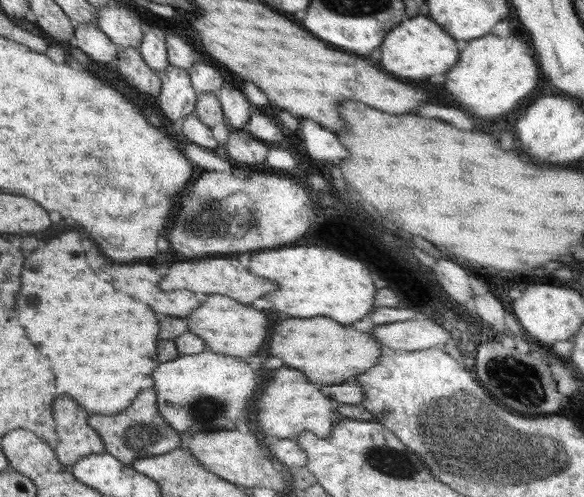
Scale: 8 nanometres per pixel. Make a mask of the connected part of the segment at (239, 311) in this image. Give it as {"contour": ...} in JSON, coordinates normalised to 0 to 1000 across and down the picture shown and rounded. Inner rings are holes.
{"contour":[[[354,594],[346,598],[342,616],[315,642],[322,650],[324,666],[349,684],[354,704],[378,710],[380,716],[404,720],[438,712],[445,696],[455,688],[459,664],[462,664],[459,660],[462,648],[452,626],[435,624],[387,596]]]}

